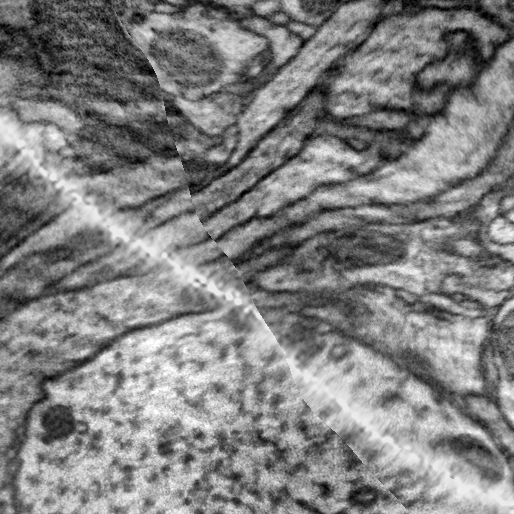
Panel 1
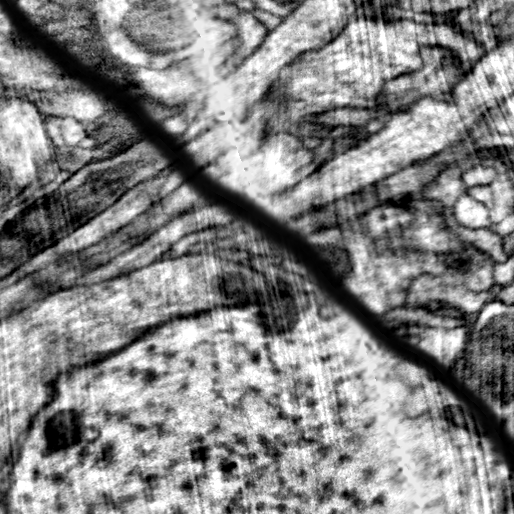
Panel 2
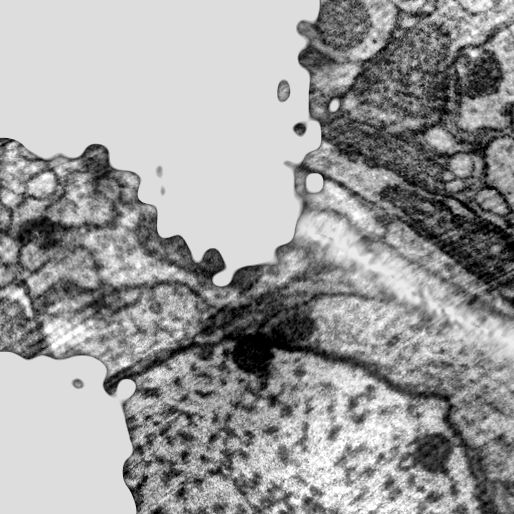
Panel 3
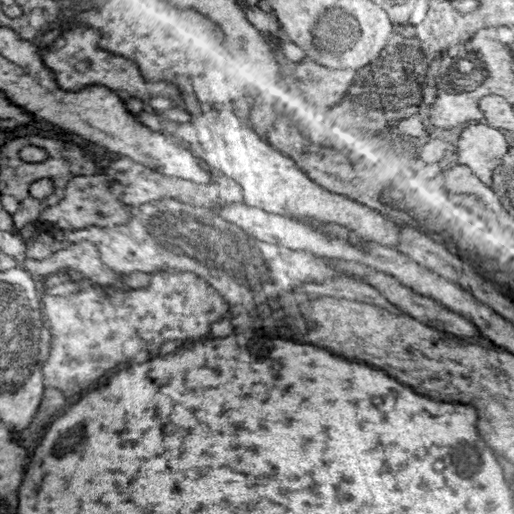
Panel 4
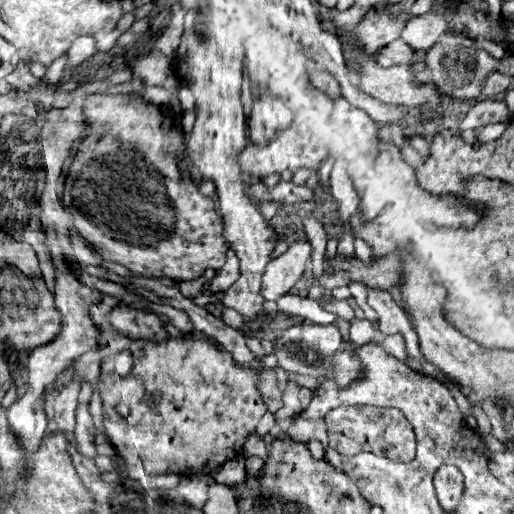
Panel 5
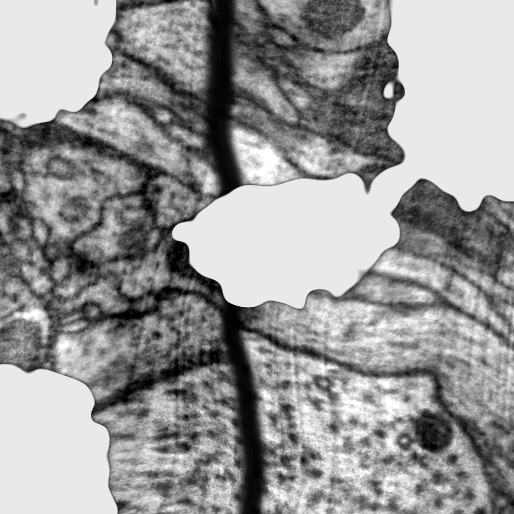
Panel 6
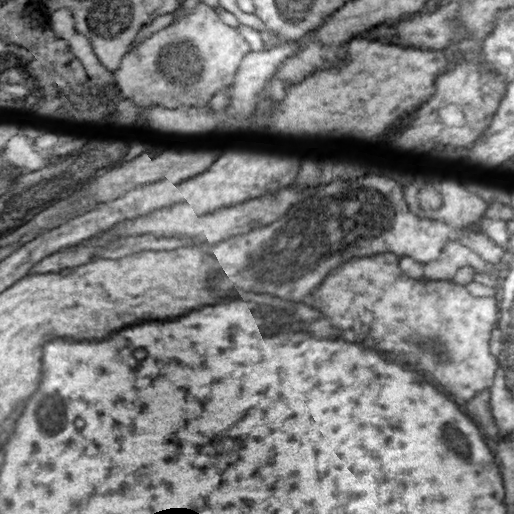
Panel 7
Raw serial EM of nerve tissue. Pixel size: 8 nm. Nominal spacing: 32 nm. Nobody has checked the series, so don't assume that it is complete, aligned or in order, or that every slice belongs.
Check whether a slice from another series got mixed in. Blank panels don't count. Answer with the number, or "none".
5

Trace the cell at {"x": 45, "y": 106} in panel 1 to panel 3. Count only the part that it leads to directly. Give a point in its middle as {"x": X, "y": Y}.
{"x": 443, "y": 142}

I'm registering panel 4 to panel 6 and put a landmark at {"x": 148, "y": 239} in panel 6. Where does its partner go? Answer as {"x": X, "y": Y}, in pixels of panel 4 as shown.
{"x": 118, "y": 214}

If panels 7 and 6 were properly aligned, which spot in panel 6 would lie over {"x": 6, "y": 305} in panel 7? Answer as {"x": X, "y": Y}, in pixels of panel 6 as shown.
{"x": 472, "y": 334}

